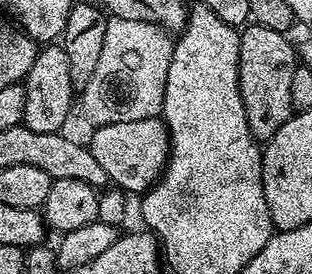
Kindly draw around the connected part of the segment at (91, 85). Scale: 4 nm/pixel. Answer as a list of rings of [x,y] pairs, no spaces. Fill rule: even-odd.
[[[107,19],[100,62],[96,62],[92,78],[88,78],[80,92],[80,108],[82,104],[91,125],[136,122],[136,118],[158,116],[162,111],[164,82],[168,82],[168,66],[172,62],[173,49],[174,40],[165,28],[143,20]]]

